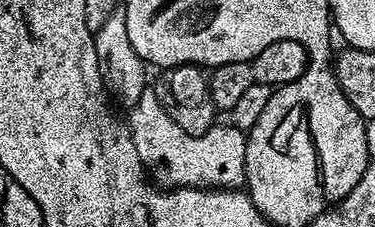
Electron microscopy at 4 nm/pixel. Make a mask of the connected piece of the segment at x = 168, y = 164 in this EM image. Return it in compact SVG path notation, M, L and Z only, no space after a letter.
M151 89L143 91L139 100L130 104L129 111L129 126L133 145L137 145L137 157L141 157L148 176L160 188L239 189L244 186L247 144L244 132L230 125L216 125L200 135L185 133L185 129L169 117L159 96Z

